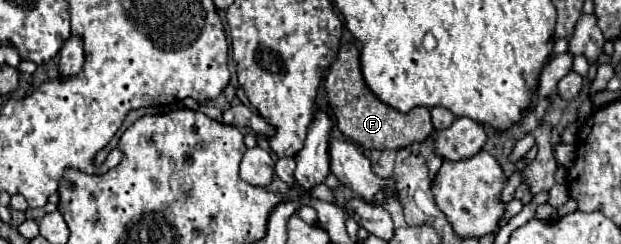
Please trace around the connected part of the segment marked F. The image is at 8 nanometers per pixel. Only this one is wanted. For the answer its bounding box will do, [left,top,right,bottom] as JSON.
[325,43,431,149]

